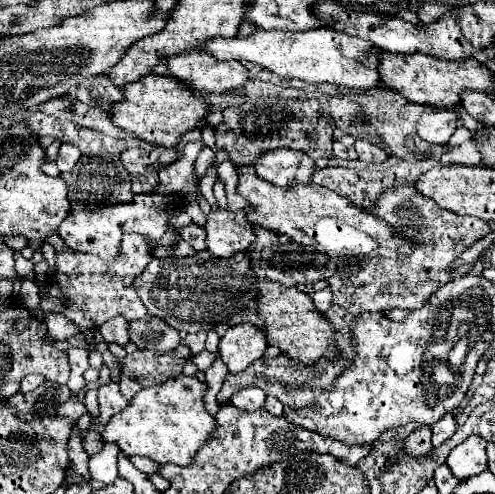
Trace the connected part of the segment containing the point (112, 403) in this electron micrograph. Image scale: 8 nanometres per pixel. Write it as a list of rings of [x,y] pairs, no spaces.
[[[109,383],[109,385],[99,387],[97,395],[99,395],[99,411],[101,411],[101,415],[95,419],[95,425],[99,427],[99,431],[103,431],[107,421],[115,413],[125,409],[129,405],[129,401],[119,393],[119,385],[117,383]]]

